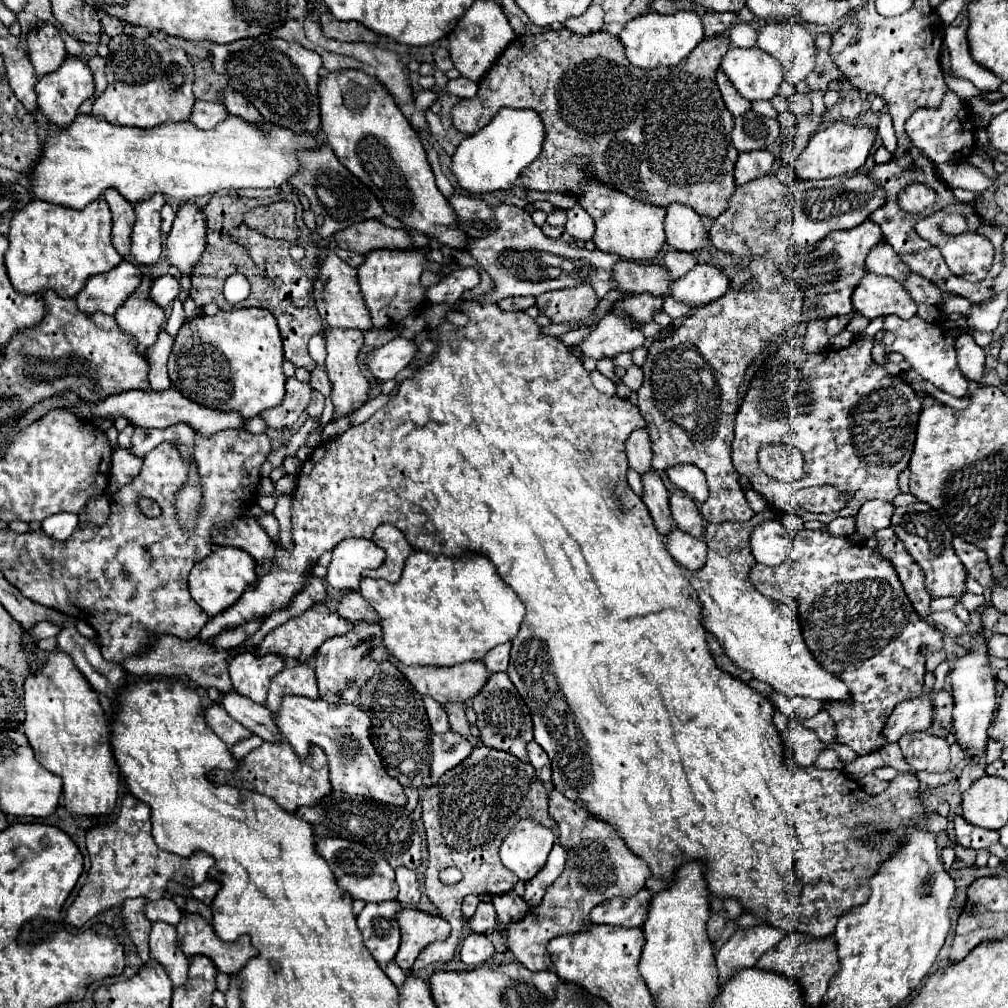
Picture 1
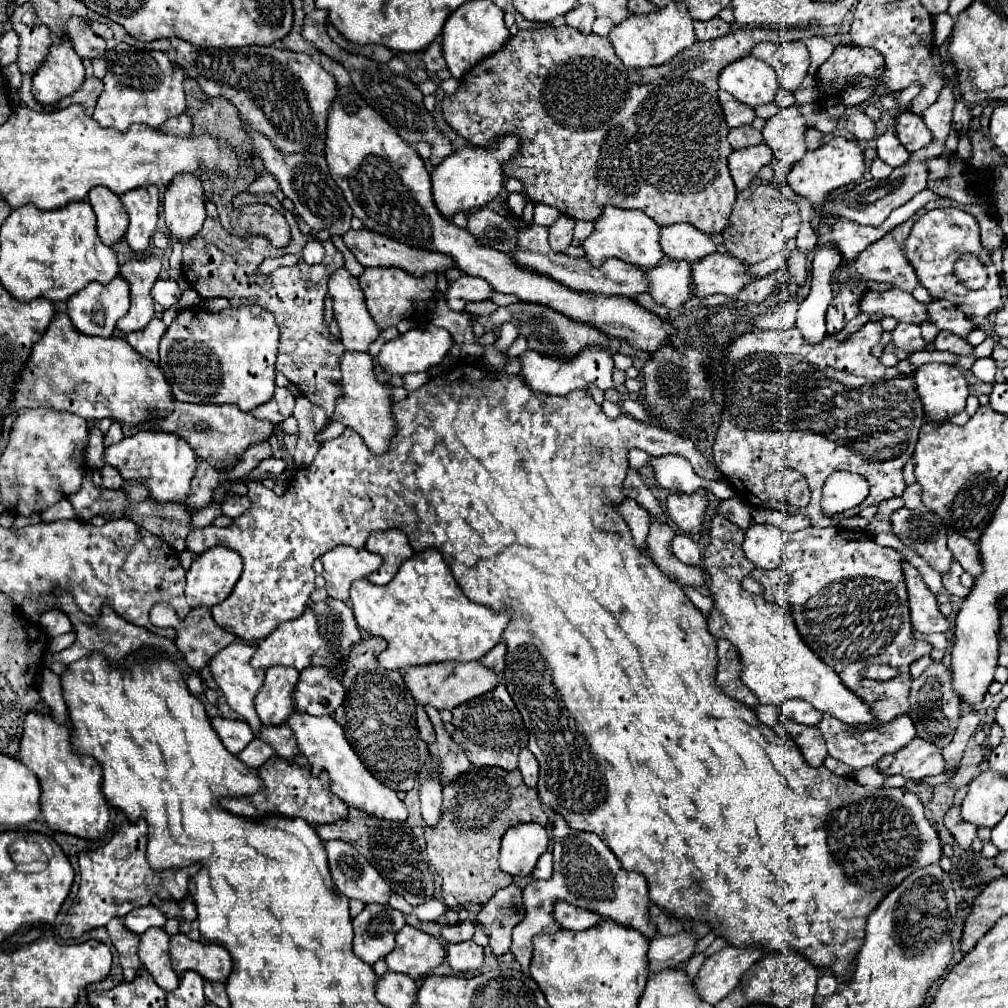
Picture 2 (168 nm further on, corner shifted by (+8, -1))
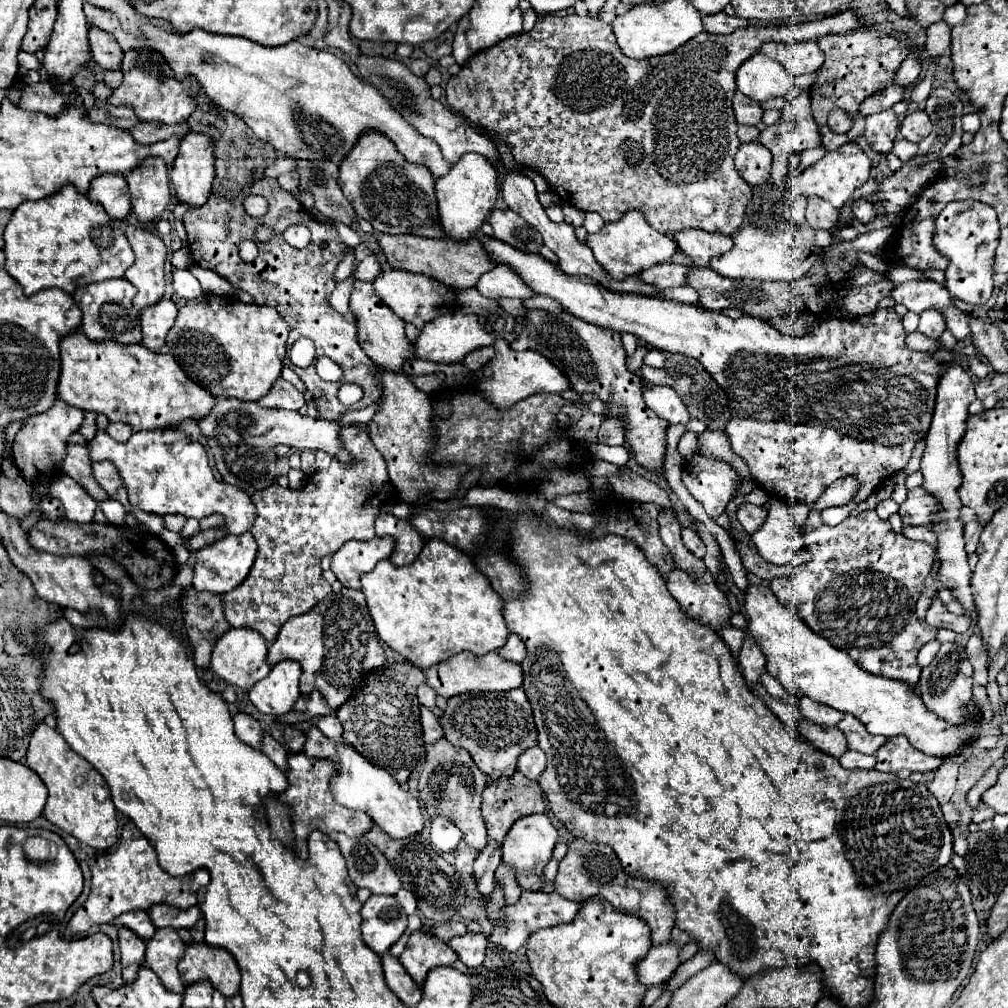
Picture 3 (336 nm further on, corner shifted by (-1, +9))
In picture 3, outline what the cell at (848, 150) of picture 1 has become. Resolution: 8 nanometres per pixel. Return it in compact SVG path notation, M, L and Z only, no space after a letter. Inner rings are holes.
M845 143L835 151L827 151L819 161L815 161L811 167L805 167L795 179L787 179L785 185L795 195L817 195L829 201L833 207L841 209L843 203L859 189L867 179L871 171L871 159L863 153L863 149L857 143Z

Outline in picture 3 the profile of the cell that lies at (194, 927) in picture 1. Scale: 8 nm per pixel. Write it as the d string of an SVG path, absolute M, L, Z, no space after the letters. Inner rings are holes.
M195 941L187 943L177 969L183 975L185 983L195 983L207 977L213 987L227 997L239 991L241 971L235 957L227 949Z

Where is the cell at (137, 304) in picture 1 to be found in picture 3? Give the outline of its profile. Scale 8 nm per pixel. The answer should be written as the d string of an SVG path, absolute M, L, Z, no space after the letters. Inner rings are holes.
M133 225L127 227L125 235L135 251L135 263L125 271L125 277L137 287L133 307L141 313L163 297L167 247L159 235Z

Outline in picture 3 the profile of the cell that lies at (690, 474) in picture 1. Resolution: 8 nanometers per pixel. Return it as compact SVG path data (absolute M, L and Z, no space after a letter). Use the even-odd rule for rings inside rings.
M685 433L679 441L679 453L689 461L697 453L697 433Z

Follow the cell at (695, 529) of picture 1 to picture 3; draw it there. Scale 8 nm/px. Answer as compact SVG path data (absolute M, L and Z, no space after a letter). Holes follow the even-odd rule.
M695 455L683 473L683 485L703 505L711 519L719 517L735 493L737 473L731 465Z

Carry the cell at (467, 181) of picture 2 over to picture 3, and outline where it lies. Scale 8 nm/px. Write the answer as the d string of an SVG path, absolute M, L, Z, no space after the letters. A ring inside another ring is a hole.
M465 153L447 175L435 179L435 193L439 203L441 227L455 241L467 241L479 231L481 223L489 217L499 197L499 173L489 159L479 153Z

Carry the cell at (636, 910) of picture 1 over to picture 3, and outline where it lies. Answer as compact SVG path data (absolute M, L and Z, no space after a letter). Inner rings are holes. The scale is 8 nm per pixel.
M523 891L519 901L513 905L505 905L503 907L503 927L495 927L493 925L493 933L489 935L489 941L493 941L497 947L505 949L505 951L517 951L521 945L527 943L529 935L537 929L543 927L551 927L555 923L569 923L577 917L581 909L581 903L577 901L569 901L557 893L545 893L545 891Z

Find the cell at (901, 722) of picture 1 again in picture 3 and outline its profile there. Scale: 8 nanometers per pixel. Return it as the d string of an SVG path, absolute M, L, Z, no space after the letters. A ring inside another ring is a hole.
M845 713L845 717L837 723L837 727L845 733L847 747L853 749L853 751L861 751L865 755L875 755L875 751L887 741L881 735L867 733L863 723L859 719L855 719L853 715L849 715L849 713Z

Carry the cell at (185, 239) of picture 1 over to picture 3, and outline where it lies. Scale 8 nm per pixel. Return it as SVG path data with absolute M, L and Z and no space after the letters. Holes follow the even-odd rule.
M187 133L187 137L181 139L181 149L171 169L179 203L189 207L203 207L207 203L215 177L213 161L211 139L195 133Z

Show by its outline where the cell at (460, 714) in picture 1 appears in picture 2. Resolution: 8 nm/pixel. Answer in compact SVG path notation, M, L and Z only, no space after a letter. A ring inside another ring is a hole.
M424 707L424 711L428 713L428 717L430 717L430 721L436 729L436 743L432 743L428 751L430 751L432 759L440 761L440 765L438 765L440 785L446 787L452 781L456 781L462 773L468 773L472 769L472 765L466 759L464 751L458 745L454 745L450 733L444 731L444 725L442 725L442 719L440 719L438 711L434 707Z

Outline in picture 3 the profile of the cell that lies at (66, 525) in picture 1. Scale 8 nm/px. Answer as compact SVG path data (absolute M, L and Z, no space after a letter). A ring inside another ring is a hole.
M61 475L55 479L55 483L49 487L49 495L53 499L59 499L65 509L65 517L75 523L89 523L93 521L93 513L97 507L97 501L79 487L69 475Z

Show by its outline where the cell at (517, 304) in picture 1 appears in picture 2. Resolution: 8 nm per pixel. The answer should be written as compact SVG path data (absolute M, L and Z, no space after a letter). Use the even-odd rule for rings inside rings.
M480 301L480 303L468 303L466 311L472 315L490 315L498 309L498 305L494 301Z

